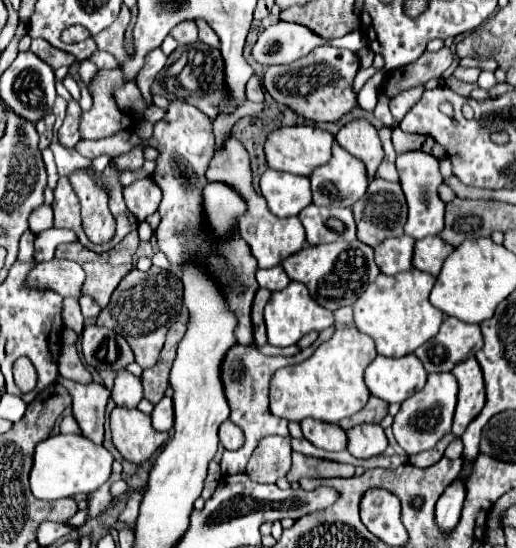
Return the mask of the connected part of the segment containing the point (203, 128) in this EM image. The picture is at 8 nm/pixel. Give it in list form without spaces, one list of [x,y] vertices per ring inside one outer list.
[[[173,101],[161,121],[155,123],[153,137],[147,145],[159,149],[157,167],[153,173],[155,183],[163,191],[163,201],[159,205],[161,223],[155,231],[159,249],[167,255],[171,265],[179,269],[191,255],[199,257],[203,263],[209,265],[215,279],[223,285],[227,293],[227,301],[231,301],[231,309],[239,315],[239,325],[235,329],[235,337],[239,345],[253,345],[253,323],[251,323],[251,307],[255,299],[255,291],[259,283],[255,281],[257,259],[249,251],[249,245],[235,233],[225,243],[215,243],[207,233],[203,219],[201,219],[201,189],[207,185],[205,171],[213,157],[213,121],[193,105],[183,101]]]

